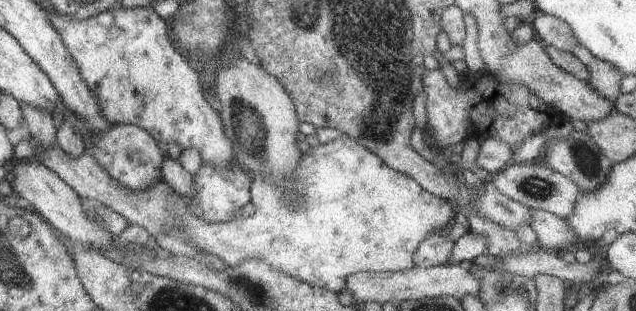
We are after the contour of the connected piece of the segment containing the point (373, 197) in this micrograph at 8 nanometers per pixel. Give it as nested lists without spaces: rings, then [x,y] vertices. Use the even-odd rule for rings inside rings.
[[[26,134],[24,139],[29,140],[34,148],[33,159],[43,164],[47,169],[56,173],[69,187],[72,187],[84,200],[97,200],[102,205],[111,207],[111,210],[119,215],[123,215],[128,223],[136,223],[147,229],[150,236],[155,237],[157,234],[164,234],[165,232],[172,234],[179,234],[187,243],[191,242],[203,251],[211,255],[220,257],[227,266],[238,266],[241,262],[248,259],[256,259],[267,262],[274,270],[279,270],[284,274],[290,275],[294,278],[299,278],[301,281],[308,283],[316,288],[325,288],[333,293],[339,294],[344,289],[344,283],[347,276],[358,274],[359,272],[367,273],[381,273],[381,272],[398,272],[411,269],[415,266],[414,253],[418,245],[427,239],[427,236],[434,231],[441,228],[447,228],[449,225],[450,214],[454,214],[457,209],[443,198],[435,197],[427,193],[414,179],[411,179],[407,174],[394,170],[389,167],[375,152],[363,147],[356,139],[342,134],[338,139],[321,143],[321,145],[311,146],[309,151],[302,153],[299,156],[296,166],[288,171],[288,174],[282,176],[270,176],[267,172],[255,172],[252,174],[252,184],[250,192],[252,195],[252,203],[256,207],[255,214],[252,216],[241,216],[230,222],[221,222],[218,224],[210,224],[204,222],[202,219],[196,218],[187,208],[186,203],[178,195],[175,198],[167,189],[167,183],[157,182],[148,187],[147,190],[132,190],[123,184],[120,184],[116,179],[110,175],[96,163],[96,159],[87,151],[78,156],[70,156],[63,151],[63,148],[57,143],[49,146],[47,149],[38,148],[33,143],[30,135]]]

